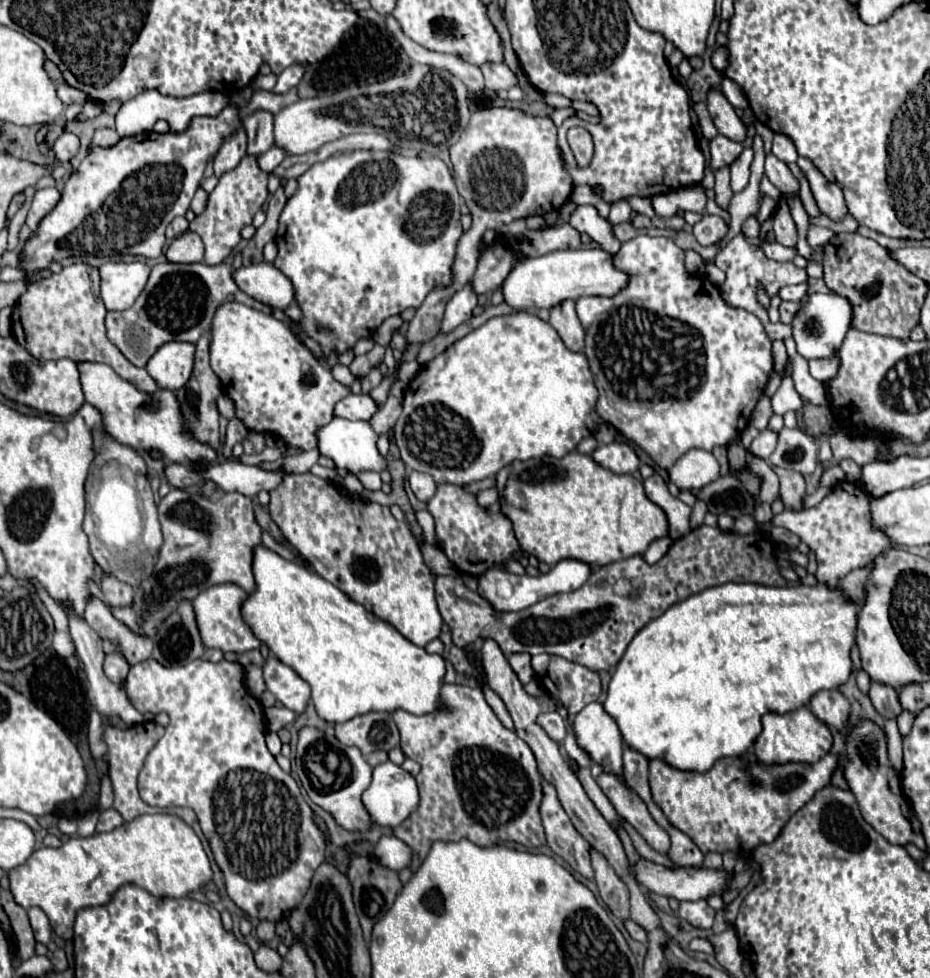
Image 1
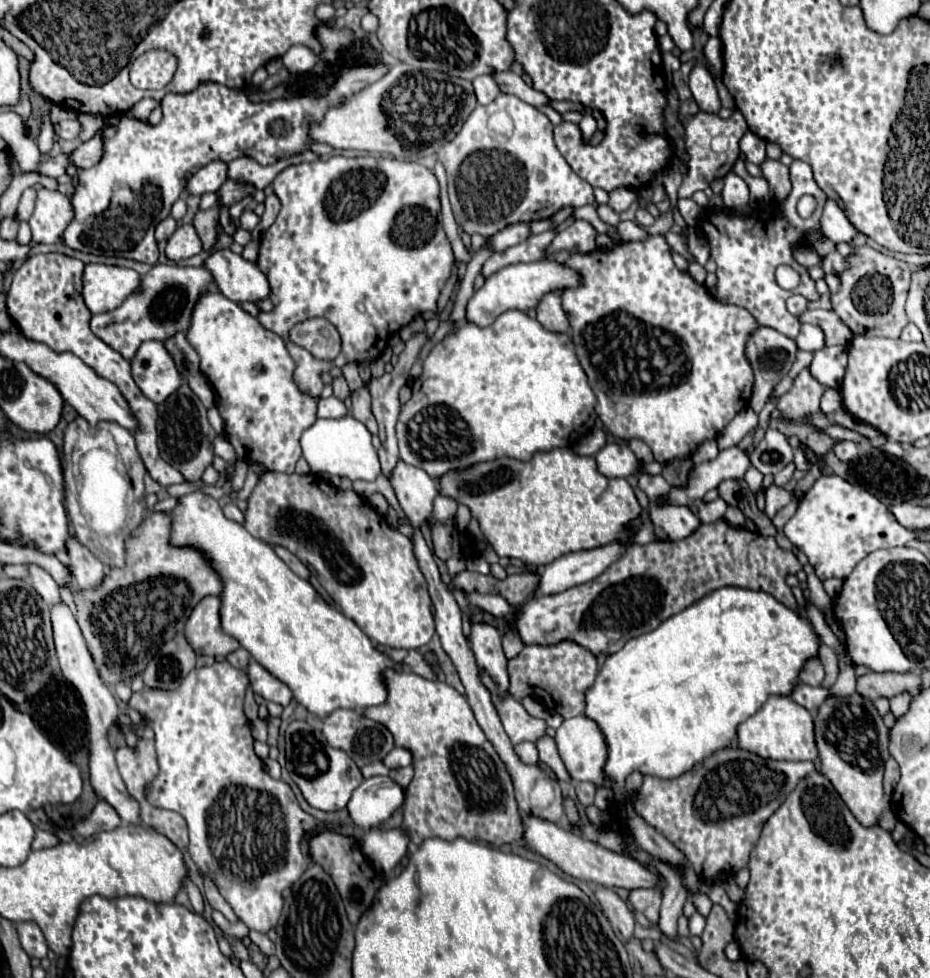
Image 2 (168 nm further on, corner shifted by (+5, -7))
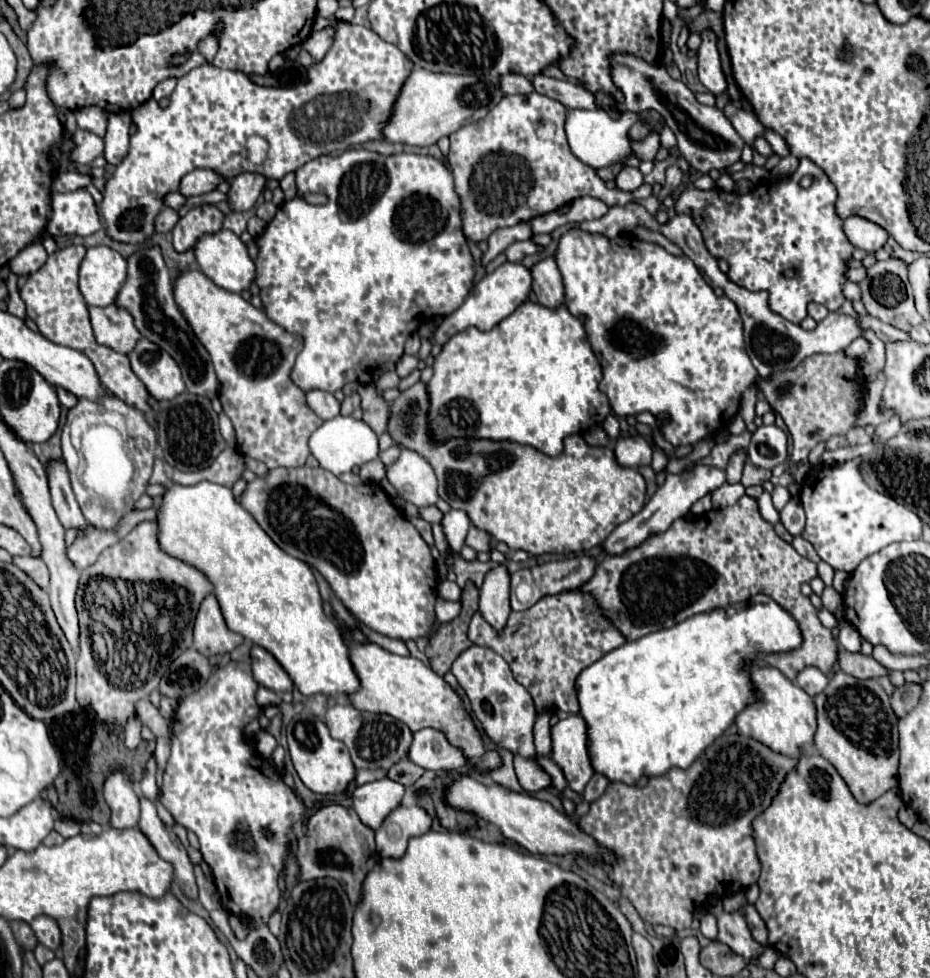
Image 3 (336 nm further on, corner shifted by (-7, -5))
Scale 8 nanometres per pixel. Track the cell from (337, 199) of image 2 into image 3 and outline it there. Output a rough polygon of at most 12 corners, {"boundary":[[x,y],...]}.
{"boundary":[[296,170],[256,238],[304,392],[374,384],[472,288],[452,172]]}

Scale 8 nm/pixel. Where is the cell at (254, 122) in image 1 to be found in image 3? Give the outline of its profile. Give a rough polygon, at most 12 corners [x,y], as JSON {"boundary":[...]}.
{"boundary":[[238,174],[228,192],[230,208],[250,210],[262,194],[266,176]]}

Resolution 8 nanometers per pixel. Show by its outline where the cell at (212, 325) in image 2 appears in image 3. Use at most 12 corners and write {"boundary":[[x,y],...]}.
{"boundary":[[200,270],[174,298],[212,356],[238,450],[304,466],[322,424],[304,338]]}

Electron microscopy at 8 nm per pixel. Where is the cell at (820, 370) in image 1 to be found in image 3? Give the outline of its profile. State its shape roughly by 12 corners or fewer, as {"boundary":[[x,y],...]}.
{"boundary":[[856,338],[844,352],[848,358],[858,360],[866,350],[868,342]]}

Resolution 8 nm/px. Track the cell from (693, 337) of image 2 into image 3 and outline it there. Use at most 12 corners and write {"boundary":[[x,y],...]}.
{"boundary":[[582,230],[554,258],[622,418],[672,446],[758,372],[694,262]]}

